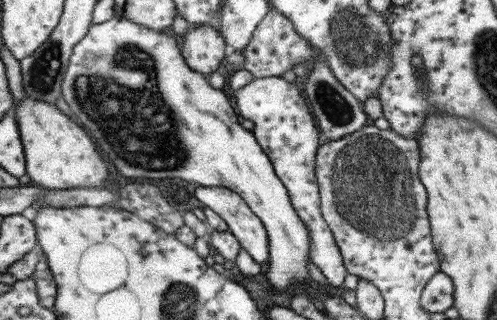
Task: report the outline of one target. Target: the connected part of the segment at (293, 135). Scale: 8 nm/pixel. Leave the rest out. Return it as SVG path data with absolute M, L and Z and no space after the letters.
M270 76L255 79L254 82L234 94L239 114L244 119L251 120L255 125L252 132L262 145L264 152L271 157L277 175L287 185L294 209L306 225L308 236L310 236L311 259L309 261L320 269L330 287L342 287L346 270L342 265L338 247L332 239L332 233L322 218L319 208L319 192L314 176L318 130L312 122L312 116L308 112L304 98L300 96L298 85L278 76Z

